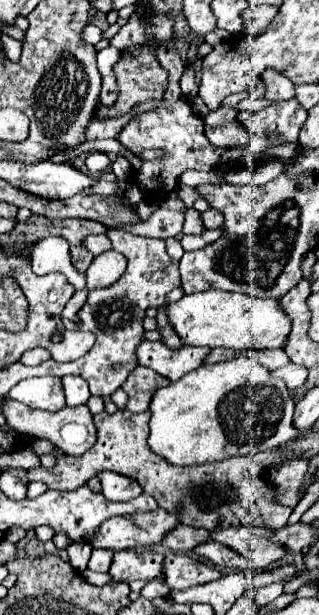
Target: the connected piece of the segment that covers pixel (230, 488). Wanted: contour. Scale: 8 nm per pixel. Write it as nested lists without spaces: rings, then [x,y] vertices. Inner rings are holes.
[[[117,410],[115,414],[107,414],[107,412],[93,414],[93,424],[97,428],[97,442],[89,452],[81,456],[57,454],[53,444],[49,444],[47,440],[31,440],[31,442],[19,440],[19,446],[29,444],[37,456],[51,454],[57,458],[57,464],[53,468],[37,466],[29,469],[27,478],[31,482],[41,480],[51,490],[77,490],[99,472],[111,470],[135,478],[141,484],[143,492],[153,496],[157,504],[165,510],[173,510],[175,506],[181,504],[183,506],[181,522],[187,526],[205,528],[205,530],[231,528],[231,526],[263,526],[277,530],[287,524],[293,510],[277,504],[273,496],[269,496],[269,488],[265,488],[265,480],[261,480],[261,472],[265,472],[265,468],[269,468],[269,464],[277,460],[277,450],[235,456],[193,468],[177,468],[165,464],[161,456],[149,450],[147,446],[149,418],[151,418],[149,410],[141,414],[133,414],[127,410]]]

